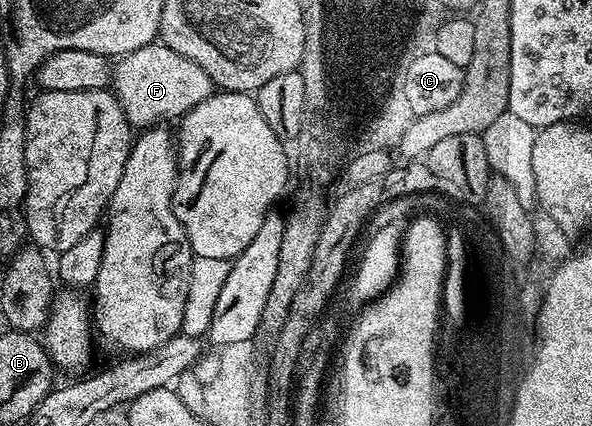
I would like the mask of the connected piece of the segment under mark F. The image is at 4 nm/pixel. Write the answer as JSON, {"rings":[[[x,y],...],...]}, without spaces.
{"rings":[[[160,41],[143,45],[131,53],[120,56],[111,67],[111,90],[123,109],[127,121],[134,128],[148,129],[160,124],[161,119],[180,120],[188,111],[195,109],[215,93],[215,84],[205,68],[187,61],[173,47]]]}

